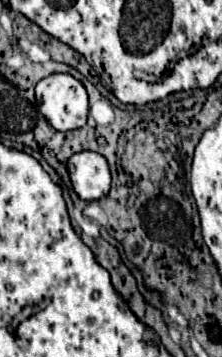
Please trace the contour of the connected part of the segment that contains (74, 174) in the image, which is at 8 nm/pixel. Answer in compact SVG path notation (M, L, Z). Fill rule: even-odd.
M79 151L69 159L67 169L71 183L81 199L95 201L109 193L111 173L109 163L101 153Z

